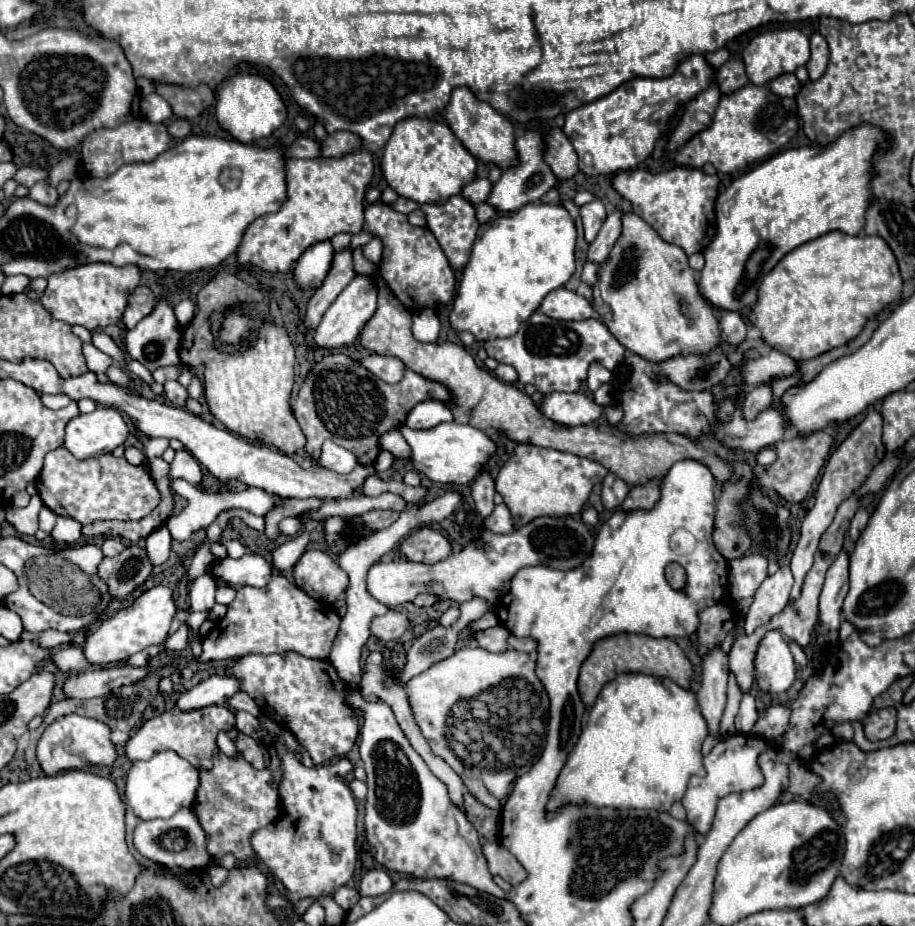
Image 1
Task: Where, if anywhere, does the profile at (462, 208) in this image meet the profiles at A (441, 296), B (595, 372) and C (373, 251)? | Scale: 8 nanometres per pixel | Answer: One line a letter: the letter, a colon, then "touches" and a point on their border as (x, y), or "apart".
A: touches (441, 249)
B: apart
C: apart

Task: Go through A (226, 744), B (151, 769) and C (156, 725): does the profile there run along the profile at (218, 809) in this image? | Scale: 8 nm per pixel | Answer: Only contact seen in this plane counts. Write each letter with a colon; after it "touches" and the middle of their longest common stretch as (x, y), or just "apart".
A: touches (229, 756)
B: touches (197, 788)
C: touches (212, 763)

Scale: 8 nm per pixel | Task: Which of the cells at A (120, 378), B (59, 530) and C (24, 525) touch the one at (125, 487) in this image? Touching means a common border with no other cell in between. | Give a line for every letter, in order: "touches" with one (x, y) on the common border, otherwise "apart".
A: apart
B: touches (71, 517)
C: touches (41, 499)

